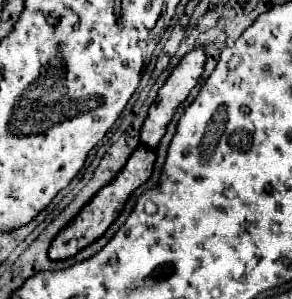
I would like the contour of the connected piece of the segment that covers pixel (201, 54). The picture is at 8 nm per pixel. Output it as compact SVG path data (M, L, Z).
M198 46L188 52L180 64L172 70L166 84L158 90L156 100L148 110L148 118L144 120L140 140L148 148L156 148L160 138L166 132L166 124L172 120L176 108L188 98L190 90L200 82L206 64L206 48Z

